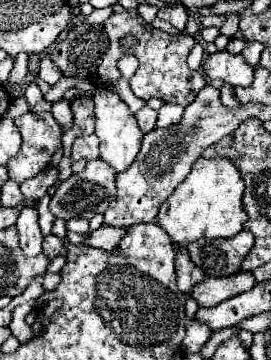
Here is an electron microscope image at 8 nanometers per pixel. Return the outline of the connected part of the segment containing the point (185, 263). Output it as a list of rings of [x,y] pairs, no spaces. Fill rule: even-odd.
[[[177,243],[175,247],[179,249],[179,255],[177,255],[177,259],[175,259],[177,289],[179,289],[181,293],[191,293],[191,289],[193,289],[199,281],[203,281],[203,279],[205,279],[205,273],[203,273],[197,265],[193,265],[193,263],[191,263],[191,259],[189,259],[187,251],[185,251],[185,249],[181,249],[181,245],[179,245],[179,243]]]

